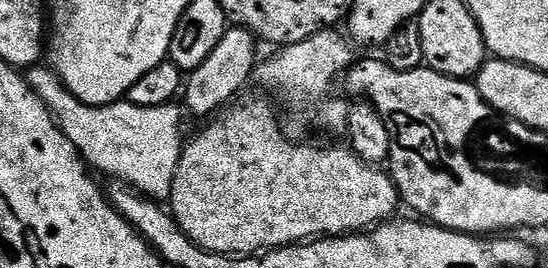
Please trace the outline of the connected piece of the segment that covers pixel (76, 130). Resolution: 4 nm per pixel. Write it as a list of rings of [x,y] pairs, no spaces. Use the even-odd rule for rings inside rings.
[[[49,66],[28,69],[27,79],[31,90],[47,106],[54,120],[71,138],[90,169],[113,176],[114,181],[128,184],[130,188],[148,196],[150,200],[165,202],[173,185],[173,175],[181,157],[181,112],[176,103],[163,106],[135,106],[128,102],[91,106],[85,104],[58,78]]]

